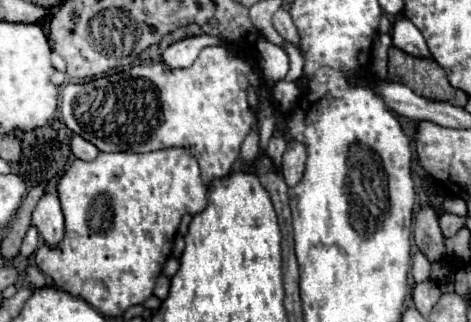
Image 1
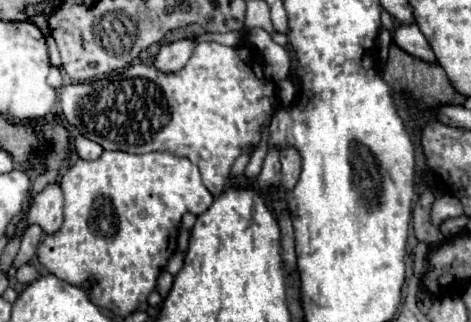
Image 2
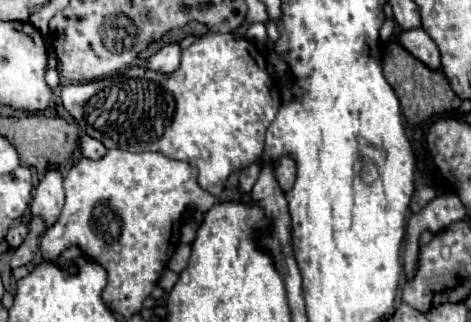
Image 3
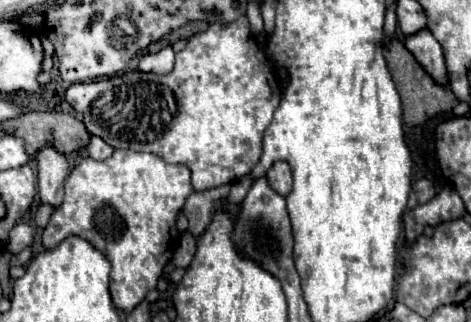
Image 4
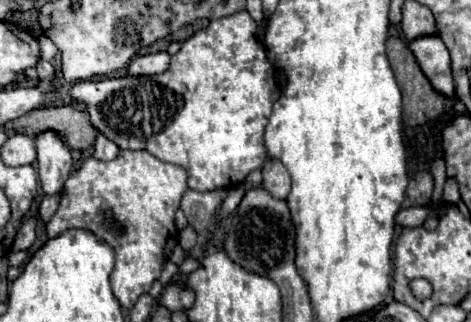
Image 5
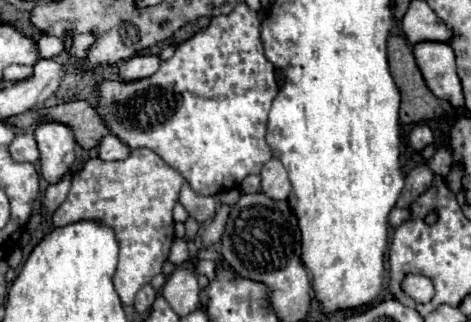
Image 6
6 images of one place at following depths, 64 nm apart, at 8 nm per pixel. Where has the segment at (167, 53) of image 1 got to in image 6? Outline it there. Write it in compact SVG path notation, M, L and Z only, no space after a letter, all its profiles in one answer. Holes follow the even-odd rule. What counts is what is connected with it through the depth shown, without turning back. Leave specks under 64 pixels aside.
M132 56L122 62L118 74L124 82L134 82L152 76L160 68L158 56Z

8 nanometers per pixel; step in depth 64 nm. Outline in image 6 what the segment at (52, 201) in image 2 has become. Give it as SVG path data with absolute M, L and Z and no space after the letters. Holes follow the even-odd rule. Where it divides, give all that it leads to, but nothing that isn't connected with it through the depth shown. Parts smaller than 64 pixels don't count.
M40 122L34 126L40 148L40 170L48 184L58 182L76 158L74 130L62 122Z

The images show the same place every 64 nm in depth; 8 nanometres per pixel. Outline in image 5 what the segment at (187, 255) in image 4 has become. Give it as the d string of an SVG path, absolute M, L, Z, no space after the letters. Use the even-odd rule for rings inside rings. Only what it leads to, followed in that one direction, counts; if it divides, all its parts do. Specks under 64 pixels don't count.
M188 224L182 232L180 232L180 246L186 250L186 252L190 252L190 248L194 248L196 246L196 230Z

